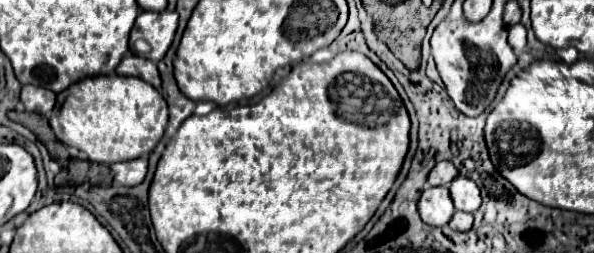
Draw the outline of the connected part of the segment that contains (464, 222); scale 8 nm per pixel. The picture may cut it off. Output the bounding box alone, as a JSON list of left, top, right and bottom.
[449,209,473,231]

